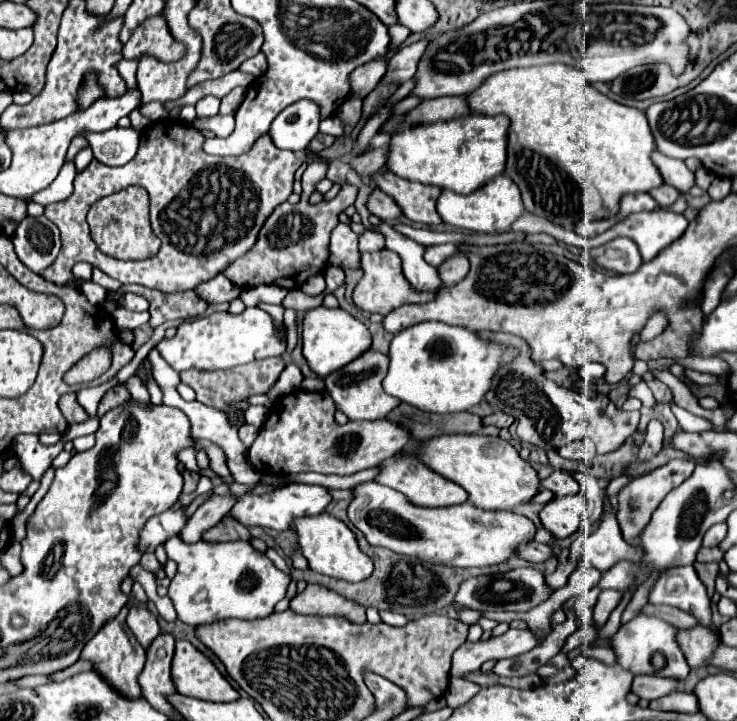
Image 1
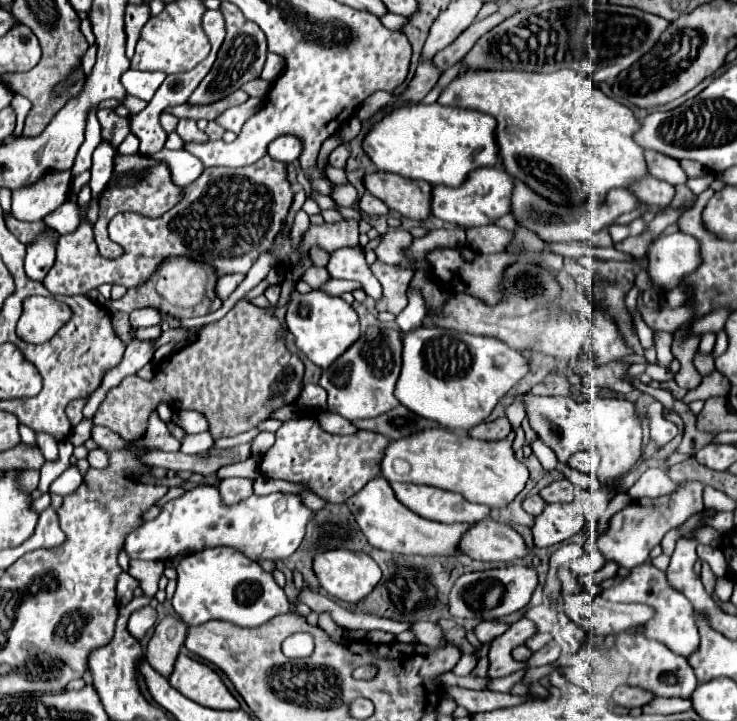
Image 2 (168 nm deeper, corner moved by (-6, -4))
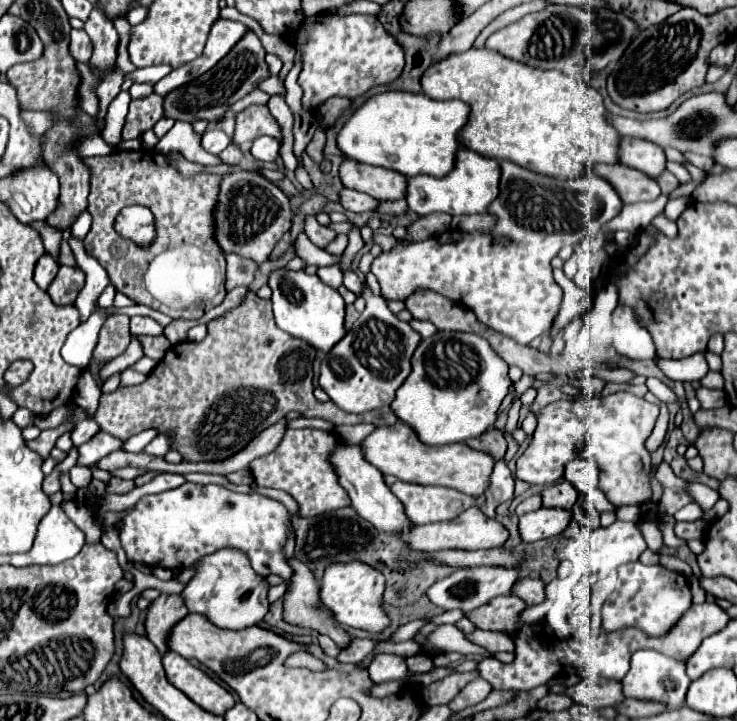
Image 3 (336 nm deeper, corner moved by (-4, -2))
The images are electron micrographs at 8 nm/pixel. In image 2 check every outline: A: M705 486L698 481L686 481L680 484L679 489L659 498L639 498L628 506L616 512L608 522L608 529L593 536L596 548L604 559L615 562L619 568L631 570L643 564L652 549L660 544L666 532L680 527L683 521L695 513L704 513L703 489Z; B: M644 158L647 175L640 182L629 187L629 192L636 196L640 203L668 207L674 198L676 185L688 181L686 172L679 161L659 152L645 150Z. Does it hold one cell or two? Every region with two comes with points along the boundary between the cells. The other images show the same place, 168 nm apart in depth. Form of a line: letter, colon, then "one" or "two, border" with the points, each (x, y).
A: one
B: two, border (647, 175), (652, 175), (675, 186)

